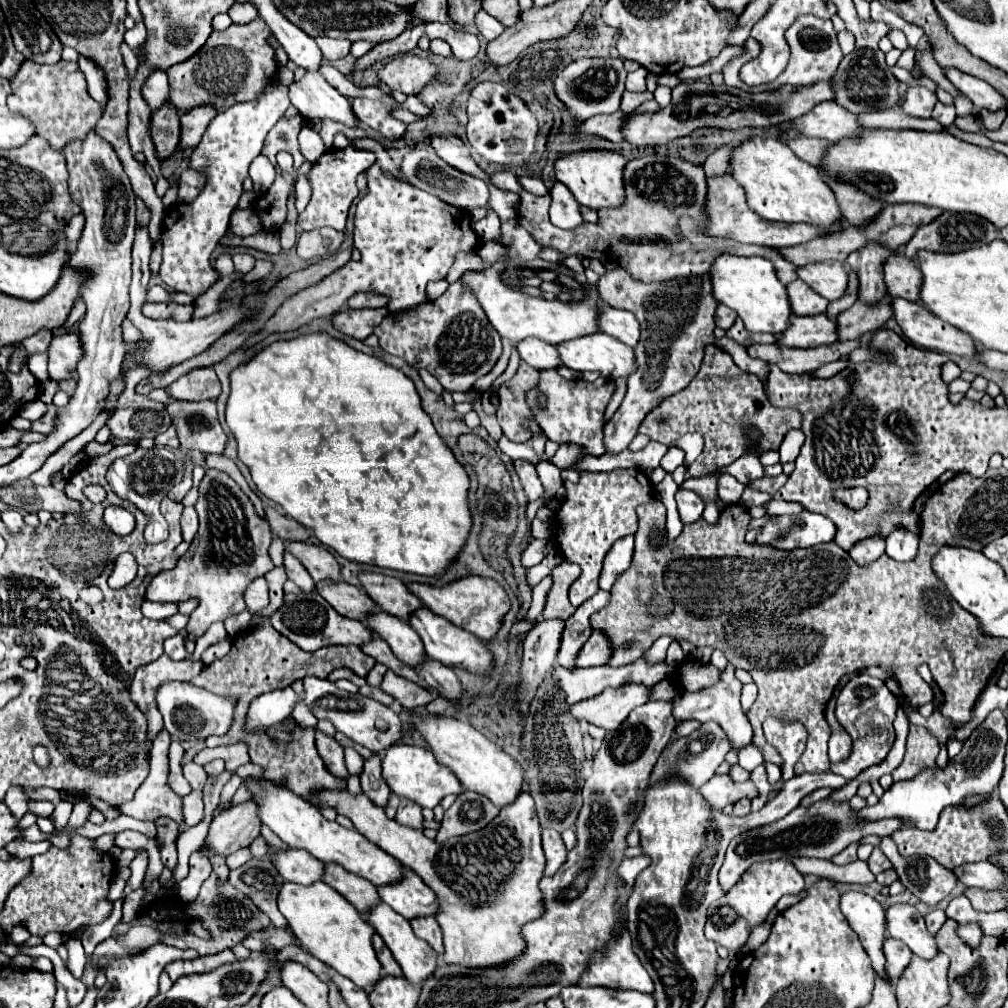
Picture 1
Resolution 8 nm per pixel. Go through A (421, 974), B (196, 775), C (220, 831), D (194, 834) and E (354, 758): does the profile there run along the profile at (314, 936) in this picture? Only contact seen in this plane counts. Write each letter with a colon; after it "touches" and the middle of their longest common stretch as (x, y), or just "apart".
A: touches (369, 923)
B: apart
C: apart
D: apart
E: apart

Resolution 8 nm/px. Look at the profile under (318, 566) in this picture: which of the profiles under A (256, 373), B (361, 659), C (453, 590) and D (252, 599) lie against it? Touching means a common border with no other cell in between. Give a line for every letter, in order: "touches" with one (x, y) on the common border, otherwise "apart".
A: touches (326, 548)
B: apart
C: apart
D: apart

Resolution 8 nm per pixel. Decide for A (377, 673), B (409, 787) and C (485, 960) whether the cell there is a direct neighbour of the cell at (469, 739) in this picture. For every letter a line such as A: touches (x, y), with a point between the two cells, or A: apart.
A: apart
B: touches (447, 767)
C: touches (513, 800)

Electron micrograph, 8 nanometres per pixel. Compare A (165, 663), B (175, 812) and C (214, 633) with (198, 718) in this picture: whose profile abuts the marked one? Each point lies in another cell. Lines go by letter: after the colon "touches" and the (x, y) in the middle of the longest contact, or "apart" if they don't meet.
A: touches (157, 694)
B: touches (168, 732)
C: apart

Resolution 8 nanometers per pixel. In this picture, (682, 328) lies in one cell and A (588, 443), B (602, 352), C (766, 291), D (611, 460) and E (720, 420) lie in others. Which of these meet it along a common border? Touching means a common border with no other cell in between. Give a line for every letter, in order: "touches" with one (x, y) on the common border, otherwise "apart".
A: touches (603, 436)
B: touches (636, 363)
C: touches (712, 289)
D: touches (615, 453)
E: touches (678, 391)

